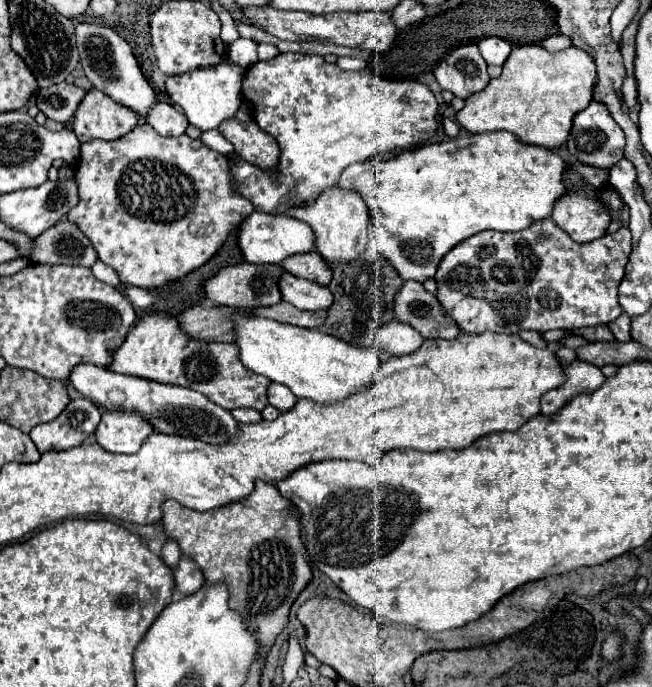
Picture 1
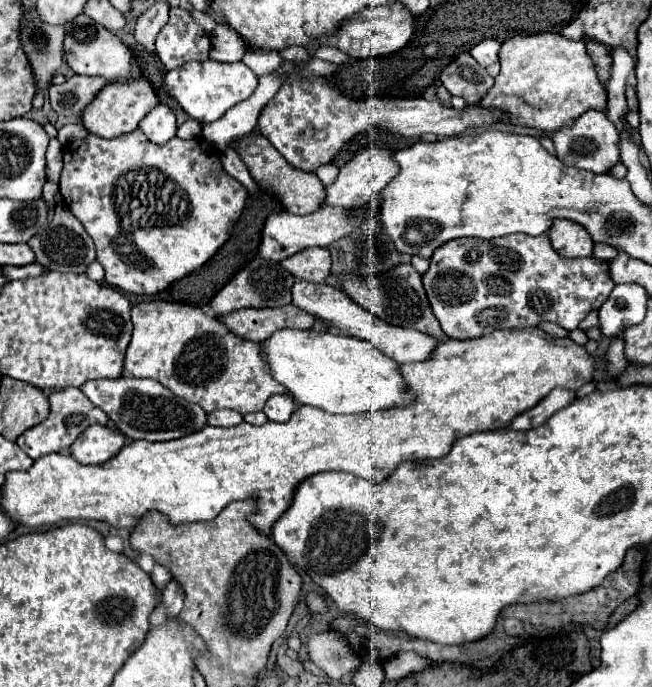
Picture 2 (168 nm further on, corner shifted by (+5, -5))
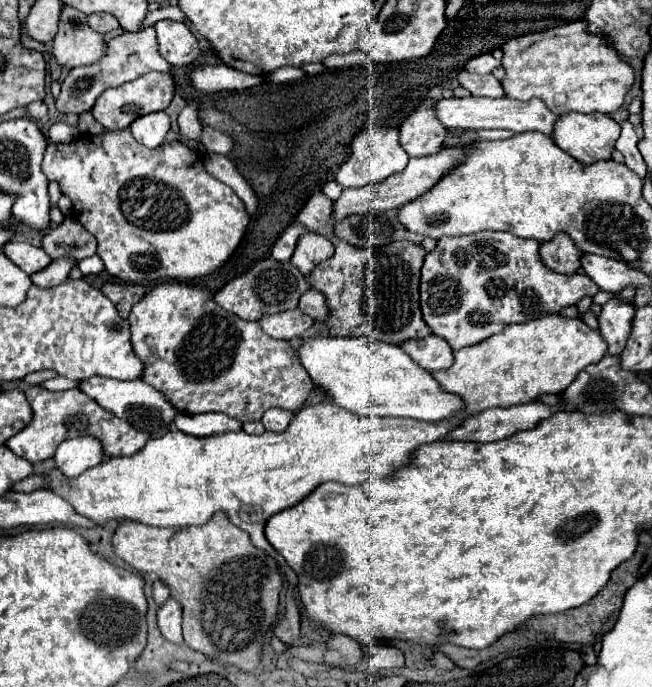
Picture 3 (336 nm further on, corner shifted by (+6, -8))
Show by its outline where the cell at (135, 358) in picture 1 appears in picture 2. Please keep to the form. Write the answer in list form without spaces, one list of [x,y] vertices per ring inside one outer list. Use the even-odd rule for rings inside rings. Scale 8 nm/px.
[[[144,301],[132,307],[132,323],[134,333],[124,361],[126,375],[148,375],[150,379],[168,387],[174,395],[182,397],[184,401],[200,405],[206,413],[226,407],[238,411],[240,415],[246,415],[252,411],[262,411],[264,401],[268,401],[268,397],[276,393],[290,395],[272,377],[270,365],[266,363],[264,349],[260,343],[238,337],[218,317],[206,315],[200,307],[170,301]]]

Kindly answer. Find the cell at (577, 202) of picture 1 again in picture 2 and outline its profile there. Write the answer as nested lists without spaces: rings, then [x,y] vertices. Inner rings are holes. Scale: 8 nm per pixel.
[[[554,221],[554,225],[548,231],[550,245],[554,251],[558,251],[562,257],[574,259],[574,257],[590,257],[594,243],[590,241],[590,235],[580,225],[574,225],[572,221]]]

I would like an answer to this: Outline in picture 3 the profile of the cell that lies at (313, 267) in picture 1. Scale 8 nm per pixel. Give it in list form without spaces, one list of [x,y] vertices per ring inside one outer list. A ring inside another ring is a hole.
[[[307,234],[301,236],[297,242],[295,254],[291,258],[291,264],[303,272],[303,276],[309,276],[317,264],[321,264],[325,258],[331,258],[335,252],[333,242],[319,234]]]

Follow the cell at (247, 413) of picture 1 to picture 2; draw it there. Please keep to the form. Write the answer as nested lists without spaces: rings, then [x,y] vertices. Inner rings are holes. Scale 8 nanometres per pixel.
[[[216,409],[208,413],[208,419],[206,419],[206,425],[216,425],[216,427],[232,427],[238,423],[242,423],[242,415],[232,409]]]

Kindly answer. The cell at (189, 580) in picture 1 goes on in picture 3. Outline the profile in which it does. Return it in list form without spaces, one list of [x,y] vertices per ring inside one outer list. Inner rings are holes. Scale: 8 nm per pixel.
[[[169,598],[159,610],[157,610],[157,624],[159,624],[159,630],[161,634],[171,640],[171,642],[177,642],[181,644],[183,642],[183,636],[181,636],[181,604],[177,604],[177,600]]]

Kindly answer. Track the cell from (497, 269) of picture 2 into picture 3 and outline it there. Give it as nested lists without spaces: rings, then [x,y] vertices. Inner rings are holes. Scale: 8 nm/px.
[[[481,232],[473,236],[449,236],[439,238],[431,254],[425,256],[421,268],[421,310],[423,320],[431,332],[445,338],[453,350],[473,346],[501,332],[507,324],[529,322],[545,314],[557,314],[567,306],[575,306],[585,296],[599,292],[593,280],[581,280],[581,274],[557,274],[549,270],[539,258],[539,246],[535,240],[517,238],[509,232]]]

